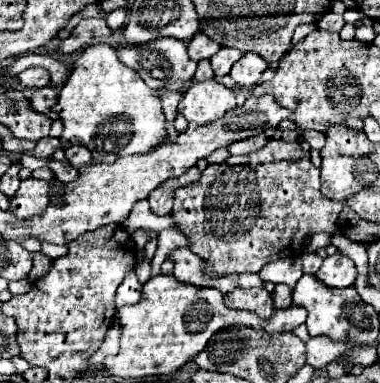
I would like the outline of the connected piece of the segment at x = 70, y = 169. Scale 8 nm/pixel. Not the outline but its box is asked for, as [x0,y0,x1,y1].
[47,159,79,183]

